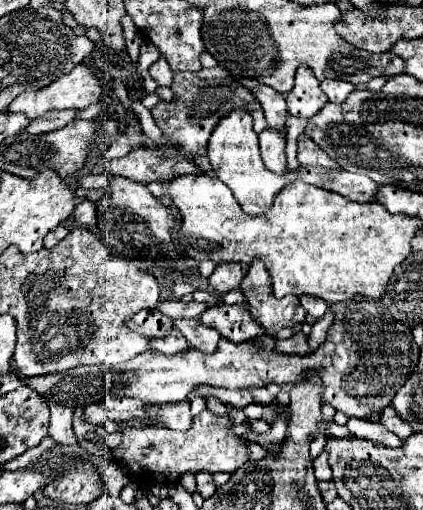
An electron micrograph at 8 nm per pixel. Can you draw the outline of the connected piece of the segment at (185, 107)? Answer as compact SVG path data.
M221 66L215 68L201 68L199 72L177 72L173 78L173 86L171 90L175 92L175 100L171 104L167 102L159 102L157 106L151 108L153 118L157 122L157 126L161 128L161 132L185 154L185 156L199 156L205 154L207 148L207 140L209 134L215 130L217 122L227 116L231 110L243 106L247 108L247 112L253 116L255 122L255 132L263 132L267 128L263 110L257 106L255 96L251 96L251 92L247 92L237 80L233 80L231 76L227 76L227 70Z

